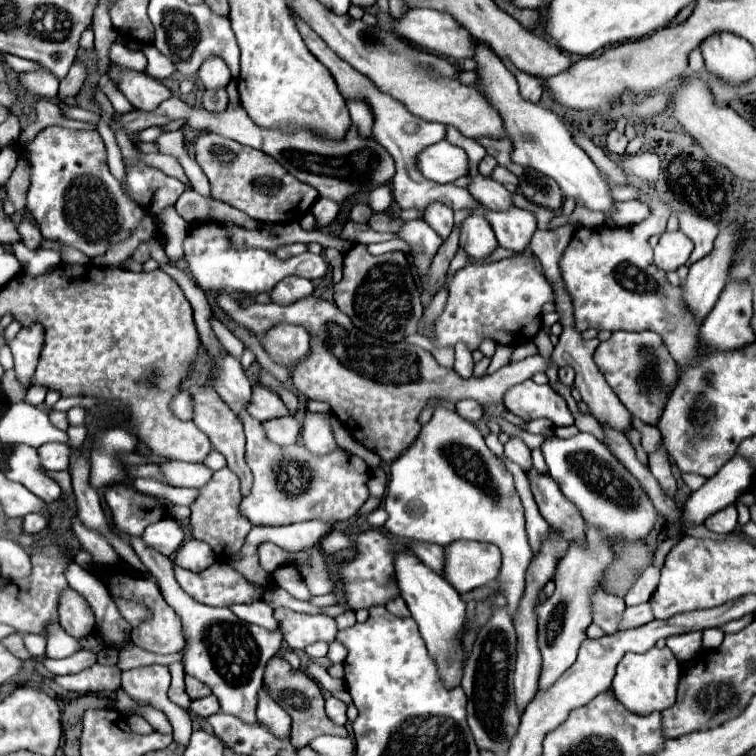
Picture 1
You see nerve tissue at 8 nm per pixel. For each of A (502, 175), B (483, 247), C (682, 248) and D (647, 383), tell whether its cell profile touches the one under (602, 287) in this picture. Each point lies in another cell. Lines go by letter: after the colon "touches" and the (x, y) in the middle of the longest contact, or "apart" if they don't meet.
A: apart
B: apart
C: touches (655, 262)
D: touches (655, 333)

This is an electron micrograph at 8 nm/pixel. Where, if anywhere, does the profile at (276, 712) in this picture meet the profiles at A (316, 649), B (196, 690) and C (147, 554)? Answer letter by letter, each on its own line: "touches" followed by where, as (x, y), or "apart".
A: apart
B: apart
C: touches (256, 704)

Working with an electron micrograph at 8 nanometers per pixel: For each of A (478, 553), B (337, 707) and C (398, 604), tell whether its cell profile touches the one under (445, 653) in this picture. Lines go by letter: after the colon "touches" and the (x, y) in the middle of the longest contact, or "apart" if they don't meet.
A: touches (451, 585)
B: apart
C: touches (405, 603)

